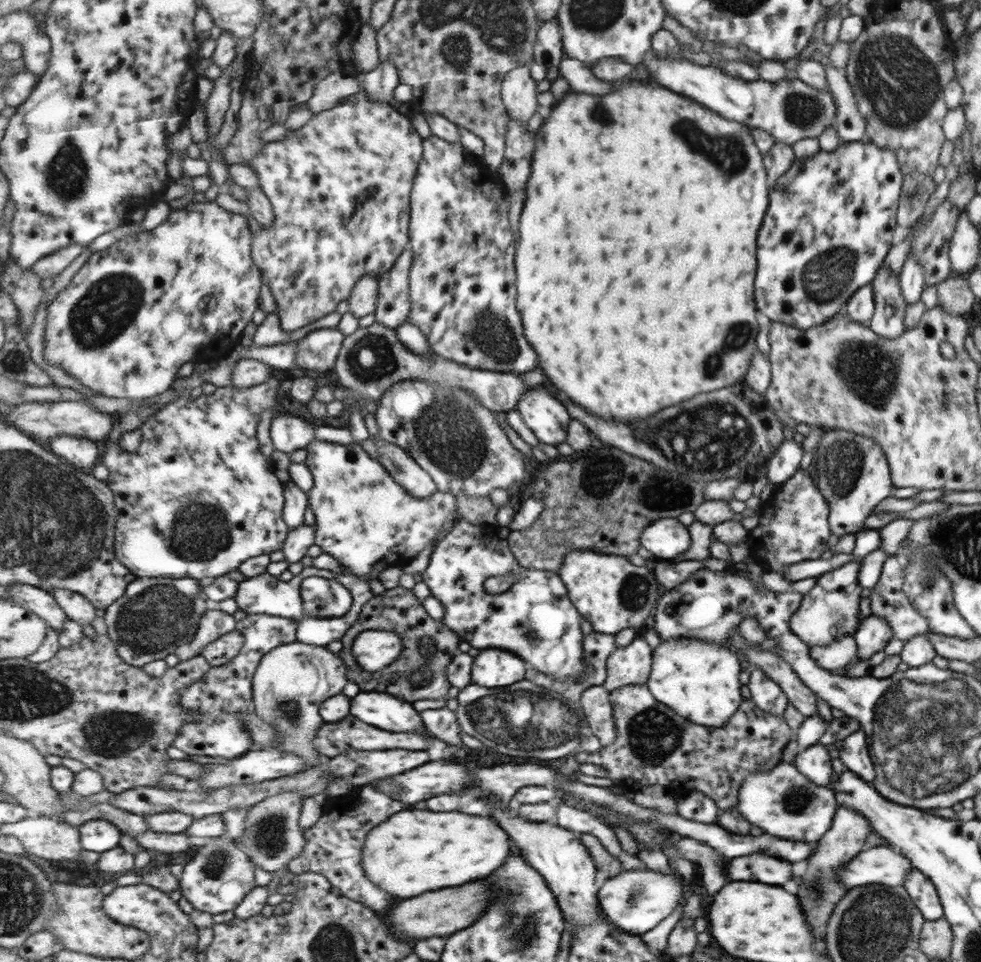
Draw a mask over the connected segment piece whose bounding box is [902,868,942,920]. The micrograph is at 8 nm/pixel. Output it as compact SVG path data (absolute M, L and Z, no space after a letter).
M912 868L904 879L902 887L925 920L937 920L942 917L942 906L938 901L936 890L924 874Z

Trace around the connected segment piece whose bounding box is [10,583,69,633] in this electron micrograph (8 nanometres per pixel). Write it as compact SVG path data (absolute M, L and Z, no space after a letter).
M14 584L10 588L10 599L27 606L29 610L46 620L58 633L61 632L65 620L69 619L52 593L42 588L30 584Z

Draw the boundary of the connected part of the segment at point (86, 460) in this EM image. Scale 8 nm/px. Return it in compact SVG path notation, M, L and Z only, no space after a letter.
M63 434L51 439L49 446L57 456L67 459L84 471L89 471L101 460L101 443L87 438Z

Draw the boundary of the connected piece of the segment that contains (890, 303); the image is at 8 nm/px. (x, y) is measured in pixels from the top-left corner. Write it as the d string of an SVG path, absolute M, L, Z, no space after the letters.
M885 269L879 270L872 282L873 315L867 325L883 338L897 338L905 330L906 300L900 291L898 276Z

